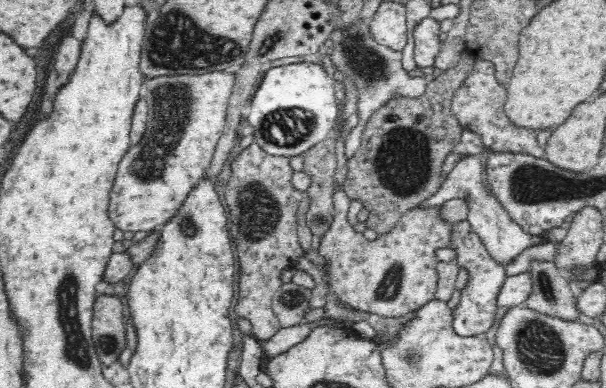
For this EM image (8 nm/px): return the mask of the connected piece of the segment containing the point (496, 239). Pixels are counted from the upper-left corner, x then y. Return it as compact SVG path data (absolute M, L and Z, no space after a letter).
M476 155L462 156L460 161L452 168L452 171L445 177L442 187L438 190L438 193L434 193L430 199L426 199L421 205L437 206L443 205L454 198L468 198L468 211L467 220L474 230L474 233L481 239L482 245L486 248L486 251L490 254L490 257L496 261L498 265L502 265L505 269L520 255L525 252L526 249L534 247L534 245L544 244L542 236L530 237L511 217L510 214L495 200L495 198L489 193L488 188L482 185L482 163Z

